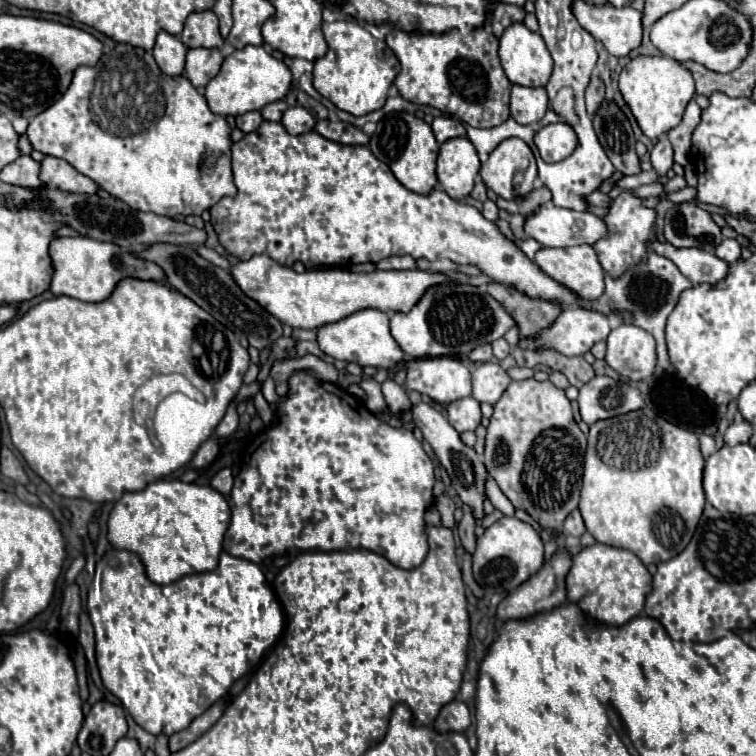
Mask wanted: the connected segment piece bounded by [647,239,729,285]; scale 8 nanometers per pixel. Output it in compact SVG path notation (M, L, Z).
M651 239L647 241L649 249L661 257L667 257L677 265L677 269L693 283L693 285L717 285L729 273L729 263L719 259L713 253L695 247L673 247L667 241Z

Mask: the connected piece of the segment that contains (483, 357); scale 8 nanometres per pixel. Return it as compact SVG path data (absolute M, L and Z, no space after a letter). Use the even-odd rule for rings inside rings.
M481 345L481 347L473 349L473 353L469 353L469 359L473 363L487 363L487 361L491 361L491 357L493 357L491 345Z

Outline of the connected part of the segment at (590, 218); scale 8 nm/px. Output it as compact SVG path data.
M551 203L541 205L537 211L533 211L525 223L523 223L523 231L527 237L539 241L543 247L571 247L571 245L595 245L599 239L605 239L609 235L609 229L605 225L605 221L589 211L577 213L573 209L565 209L565 207L555 207Z

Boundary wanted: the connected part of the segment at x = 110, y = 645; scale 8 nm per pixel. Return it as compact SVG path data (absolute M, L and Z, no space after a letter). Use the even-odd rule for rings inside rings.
M115 551L119 565L109 565L105 558L97 562L95 567L94 579L88 592L87 614L97 643L97 665L101 671L103 687L123 703L123 707L145 731L153 735L173 735L181 729L187 729L195 717L205 713L205 709L219 701L237 679L241 679L253 665L261 661L263 653L281 635L285 627L285 615L281 603L267 585L265 575L251 561L233 557L223 551L215 571L193 573L181 577L175 583L157 585L145 577L139 557L131 555L133 553L129 551ZM171 665L175 669L175 681L163 677Z

